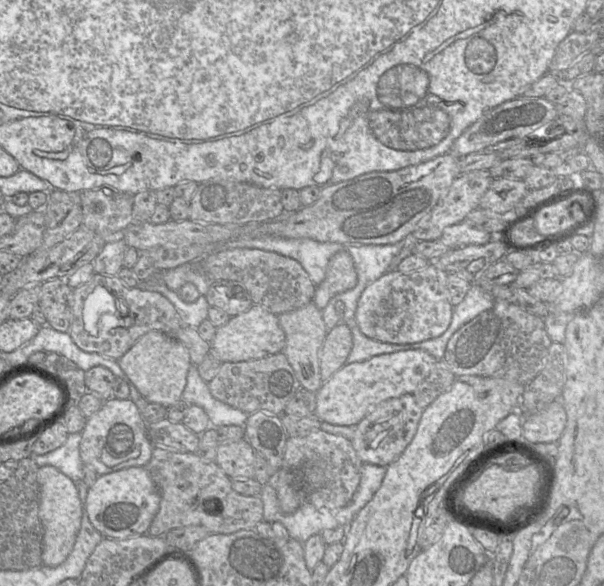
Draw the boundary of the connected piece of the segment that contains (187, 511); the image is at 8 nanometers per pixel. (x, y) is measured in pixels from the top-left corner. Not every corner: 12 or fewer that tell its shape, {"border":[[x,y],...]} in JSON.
{"border":[[154,447],[160,491],[147,531],[254,529],[261,498],[235,492],[217,463]]}

